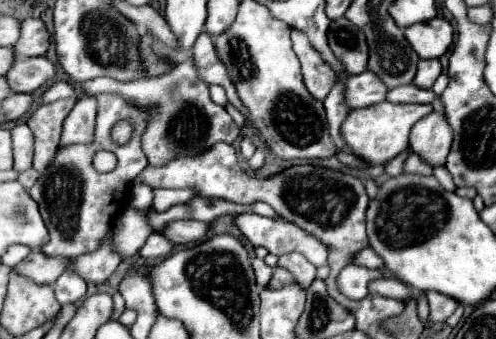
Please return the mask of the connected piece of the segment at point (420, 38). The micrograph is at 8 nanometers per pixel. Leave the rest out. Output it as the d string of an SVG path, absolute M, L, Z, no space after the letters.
M437 16L429 22L409 26L405 38L419 58L441 58L453 44L453 26L443 16Z

